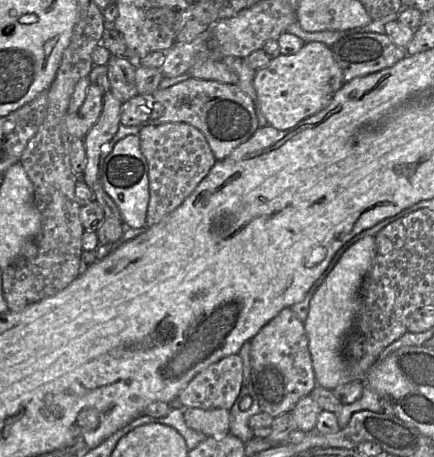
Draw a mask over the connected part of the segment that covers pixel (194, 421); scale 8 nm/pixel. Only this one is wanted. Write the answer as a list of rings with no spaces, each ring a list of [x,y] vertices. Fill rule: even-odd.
[[[186,408],[183,411],[186,425],[207,437],[221,439],[229,434],[230,411],[223,408]]]

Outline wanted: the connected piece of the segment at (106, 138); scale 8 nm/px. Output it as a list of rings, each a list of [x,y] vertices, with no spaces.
[[[111,91],[103,96],[103,108],[97,122],[85,135],[86,167],[83,181],[91,189],[99,180],[99,157],[101,146],[108,143],[116,134],[121,115],[122,102]]]

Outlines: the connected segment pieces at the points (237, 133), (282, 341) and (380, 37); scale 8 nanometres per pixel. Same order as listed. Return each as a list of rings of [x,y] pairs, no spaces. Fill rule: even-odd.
[[[189,78],[169,88],[155,90],[148,99],[161,103],[165,108],[164,114],[153,123],[166,124],[182,122],[194,126],[205,136],[217,161],[229,156],[236,147],[247,141],[259,128],[252,99],[247,96],[237,84]]]
[[[290,308],[282,309],[250,340],[251,383],[262,412],[273,418],[290,412],[317,385],[304,324]]]
[[[354,33],[338,40],[332,46],[330,46],[330,49],[343,73],[345,82],[349,82],[354,78],[366,76],[382,69],[389,68],[407,55],[406,49],[395,45],[385,33]]]

